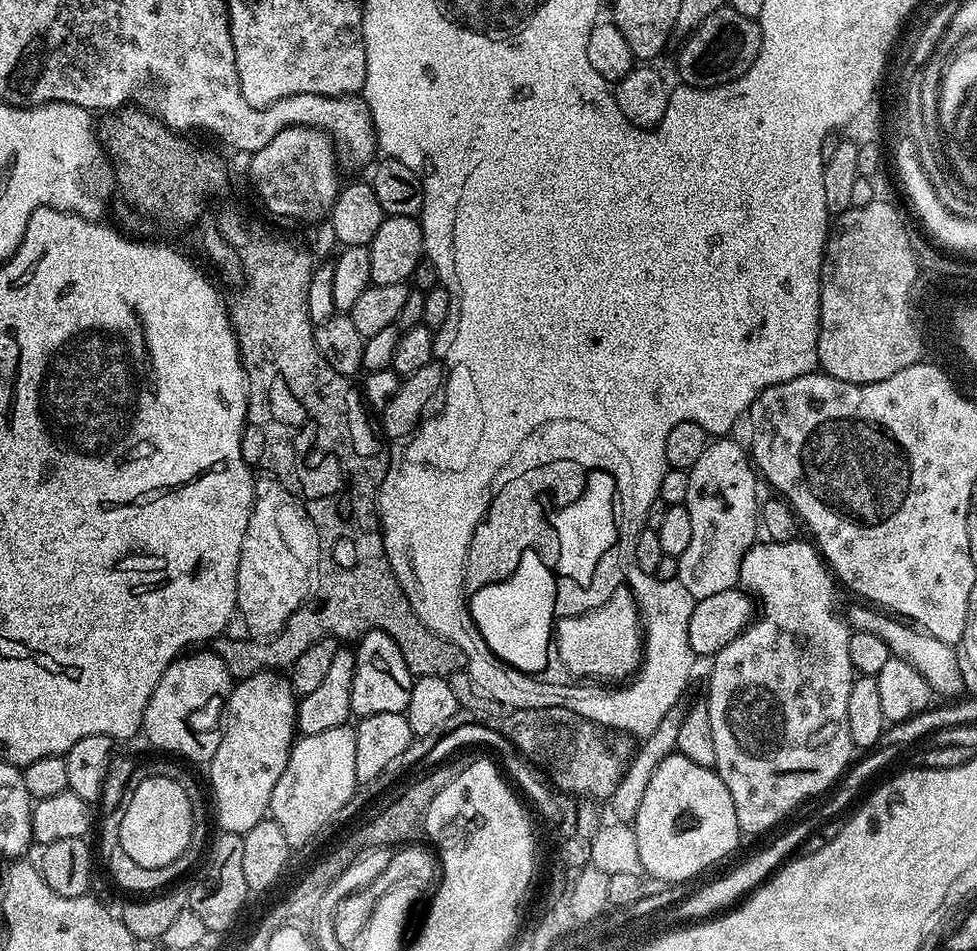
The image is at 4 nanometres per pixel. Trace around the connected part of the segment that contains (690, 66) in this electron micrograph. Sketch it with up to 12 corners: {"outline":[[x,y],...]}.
{"outline":[[725,6],[685,40],[690,88],[744,76],[762,46],[757,21]]}

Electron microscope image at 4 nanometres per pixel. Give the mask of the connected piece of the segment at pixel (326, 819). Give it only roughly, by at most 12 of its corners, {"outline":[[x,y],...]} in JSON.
{"outline":[[355,727],[293,743],[268,807],[289,849],[357,790]]}

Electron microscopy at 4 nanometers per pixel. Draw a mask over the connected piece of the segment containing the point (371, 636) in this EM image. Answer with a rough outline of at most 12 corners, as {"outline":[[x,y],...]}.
{"outline":[[394,638],[355,645],[353,717],[407,713],[414,677]]}

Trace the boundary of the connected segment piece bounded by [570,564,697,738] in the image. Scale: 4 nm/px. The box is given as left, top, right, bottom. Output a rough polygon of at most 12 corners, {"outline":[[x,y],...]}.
{"outline":[[627,566],[648,616],[648,672],[632,692],[570,710],[646,738],[692,676],[690,614],[677,579]]}

